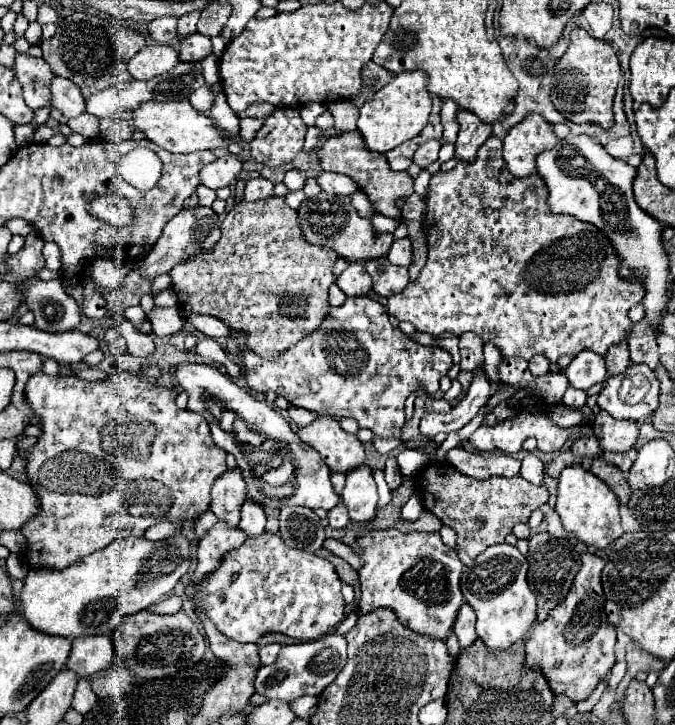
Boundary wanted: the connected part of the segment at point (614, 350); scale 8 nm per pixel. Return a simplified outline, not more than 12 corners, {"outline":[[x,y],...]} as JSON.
{"outline":[[629,347],[607,351],[609,375],[619,375],[631,365]]}

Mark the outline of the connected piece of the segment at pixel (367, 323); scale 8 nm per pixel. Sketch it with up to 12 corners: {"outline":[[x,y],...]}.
{"outline":[[367,297],[265,359],[255,393],[399,437],[405,401],[453,365]]}

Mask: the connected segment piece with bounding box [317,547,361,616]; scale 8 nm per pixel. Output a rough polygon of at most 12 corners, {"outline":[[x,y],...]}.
{"outline":[[323,549],[319,557],[331,561],[343,583],[353,585],[355,599],[345,607],[345,616],[356,609],[361,597],[357,571],[341,557]]}

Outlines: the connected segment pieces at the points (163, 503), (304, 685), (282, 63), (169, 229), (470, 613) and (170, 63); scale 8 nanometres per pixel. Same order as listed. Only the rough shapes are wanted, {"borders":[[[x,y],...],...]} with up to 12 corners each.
{"borders":[[[29,377],[41,503],[61,571],[211,503],[225,465],[173,389]],[[339,633],[283,645],[255,693],[287,703],[319,695],[347,663]],[[309,3],[219,57],[227,103],[357,99],[393,7]],[[211,207],[181,209],[165,227],[141,275],[153,279],[183,257],[213,249]],[[467,603],[457,613],[453,631],[459,645],[477,639],[475,611]],[[149,43],[127,67],[135,79],[171,71],[173,47]]]}

